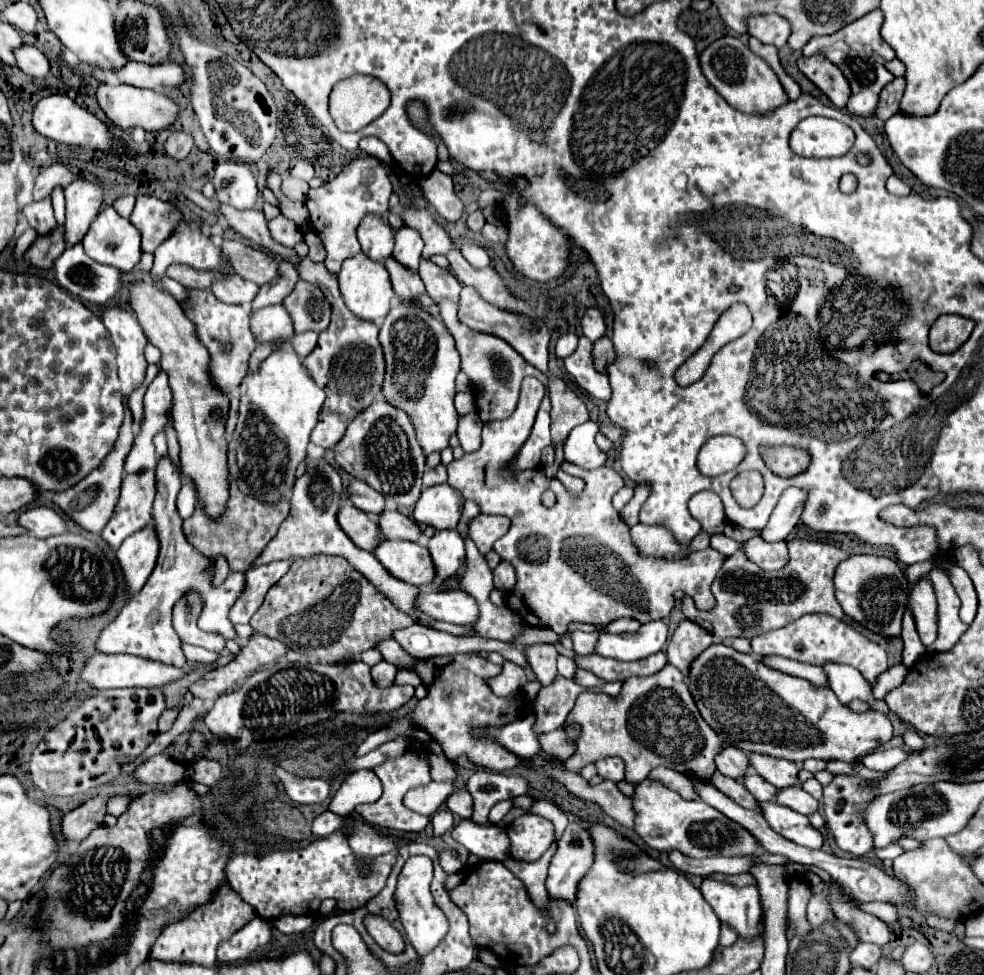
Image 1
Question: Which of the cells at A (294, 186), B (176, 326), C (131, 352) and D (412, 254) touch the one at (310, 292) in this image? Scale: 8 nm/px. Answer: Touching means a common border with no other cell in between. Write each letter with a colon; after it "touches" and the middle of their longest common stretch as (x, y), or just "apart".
A: apart
B: apart
C: apart
D: apart

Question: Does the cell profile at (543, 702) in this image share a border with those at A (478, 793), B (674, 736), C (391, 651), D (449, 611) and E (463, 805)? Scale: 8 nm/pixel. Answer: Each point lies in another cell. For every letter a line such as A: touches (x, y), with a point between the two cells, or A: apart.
A: apart
B: touches (575, 703)
C: apart
D: apart
E: apart

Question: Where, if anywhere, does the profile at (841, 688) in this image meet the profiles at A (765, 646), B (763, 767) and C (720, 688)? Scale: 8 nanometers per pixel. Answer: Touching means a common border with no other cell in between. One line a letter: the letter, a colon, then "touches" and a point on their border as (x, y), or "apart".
A: touches (852, 667)
B: apart
C: touches (836, 696)

